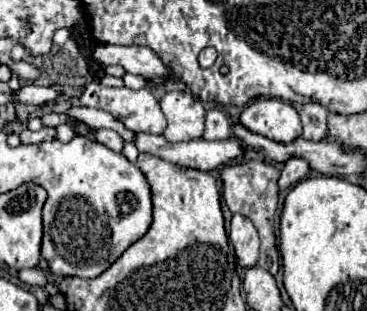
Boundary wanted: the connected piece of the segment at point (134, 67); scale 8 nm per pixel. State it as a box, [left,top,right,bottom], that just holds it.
[94,45,174,79]

